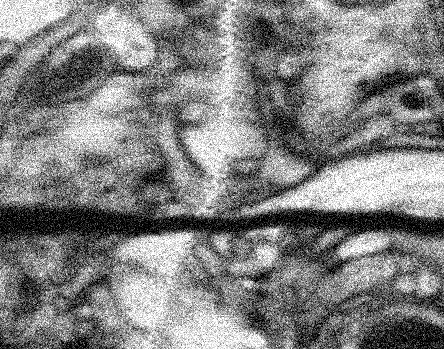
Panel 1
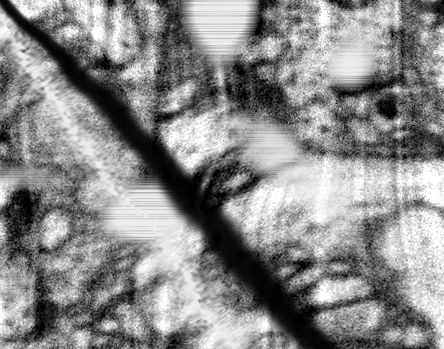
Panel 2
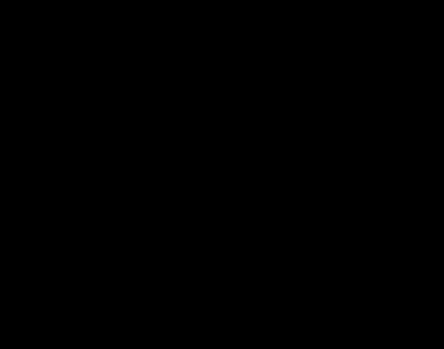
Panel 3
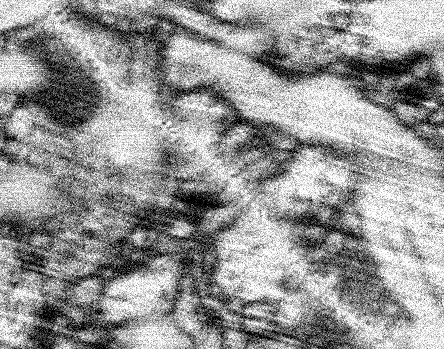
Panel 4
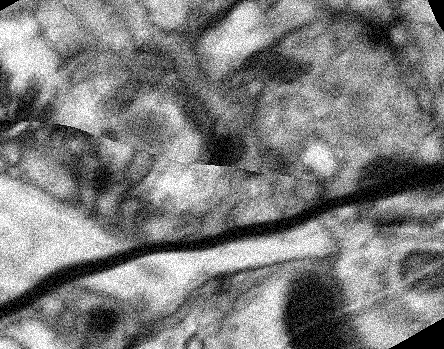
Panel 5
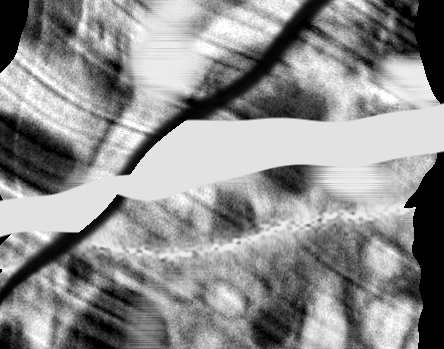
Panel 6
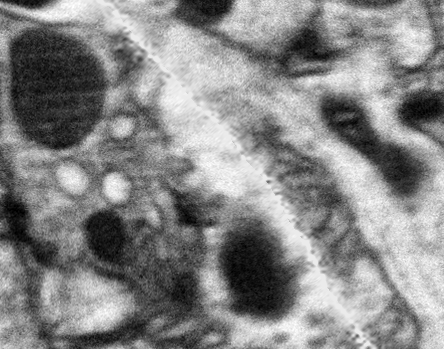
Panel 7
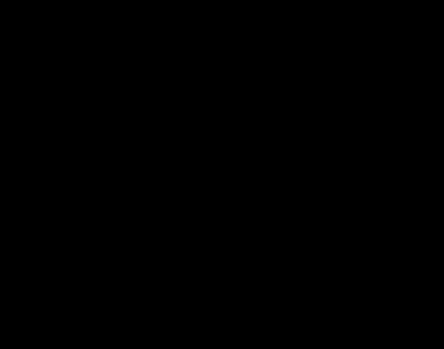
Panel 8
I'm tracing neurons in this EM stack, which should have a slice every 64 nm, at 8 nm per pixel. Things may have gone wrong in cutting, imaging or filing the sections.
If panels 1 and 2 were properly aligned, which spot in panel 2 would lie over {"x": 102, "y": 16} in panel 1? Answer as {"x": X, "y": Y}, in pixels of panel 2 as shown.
{"x": 92, "y": 8}

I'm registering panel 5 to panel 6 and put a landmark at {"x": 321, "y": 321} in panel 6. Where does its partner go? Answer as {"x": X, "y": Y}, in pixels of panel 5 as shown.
{"x": 248, "y": 34}

